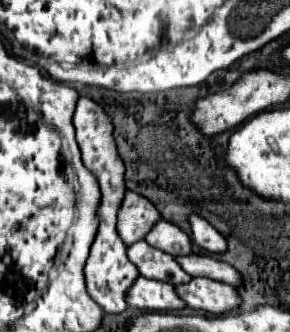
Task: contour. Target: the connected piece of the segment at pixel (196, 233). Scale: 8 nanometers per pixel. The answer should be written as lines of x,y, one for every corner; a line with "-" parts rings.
188,214
188,224
192,230
192,242
208,252
222,252
226,250
226,240
198,214

